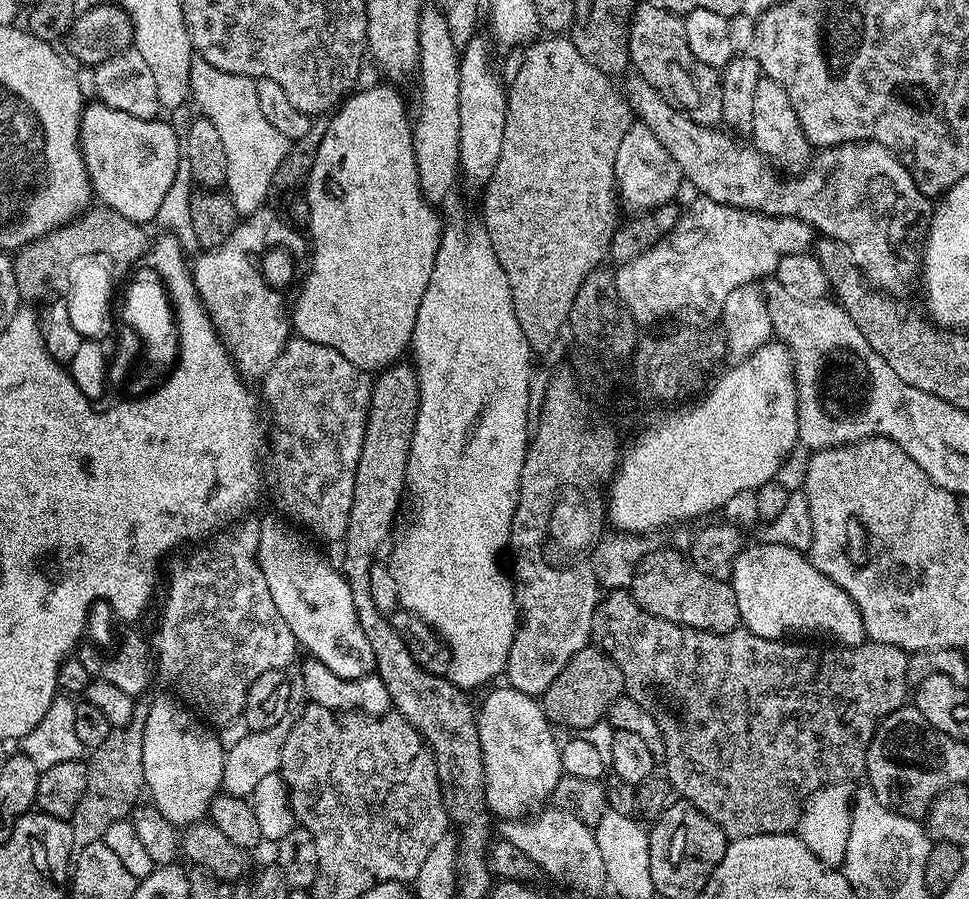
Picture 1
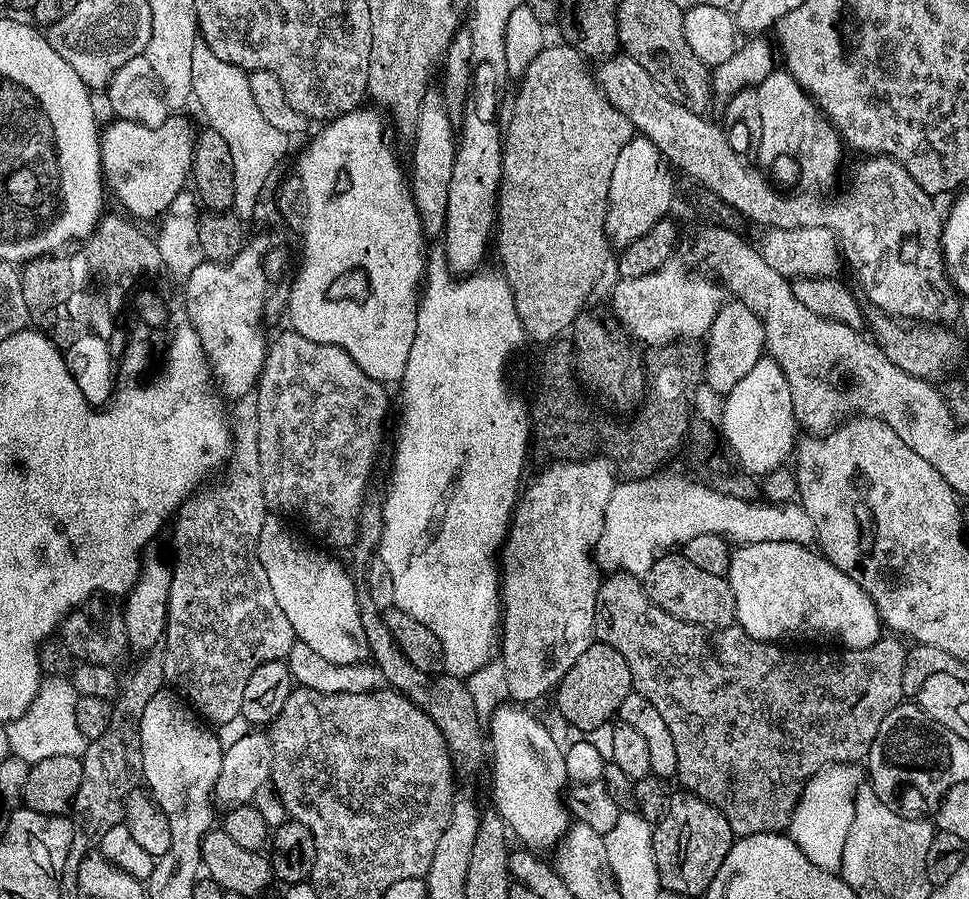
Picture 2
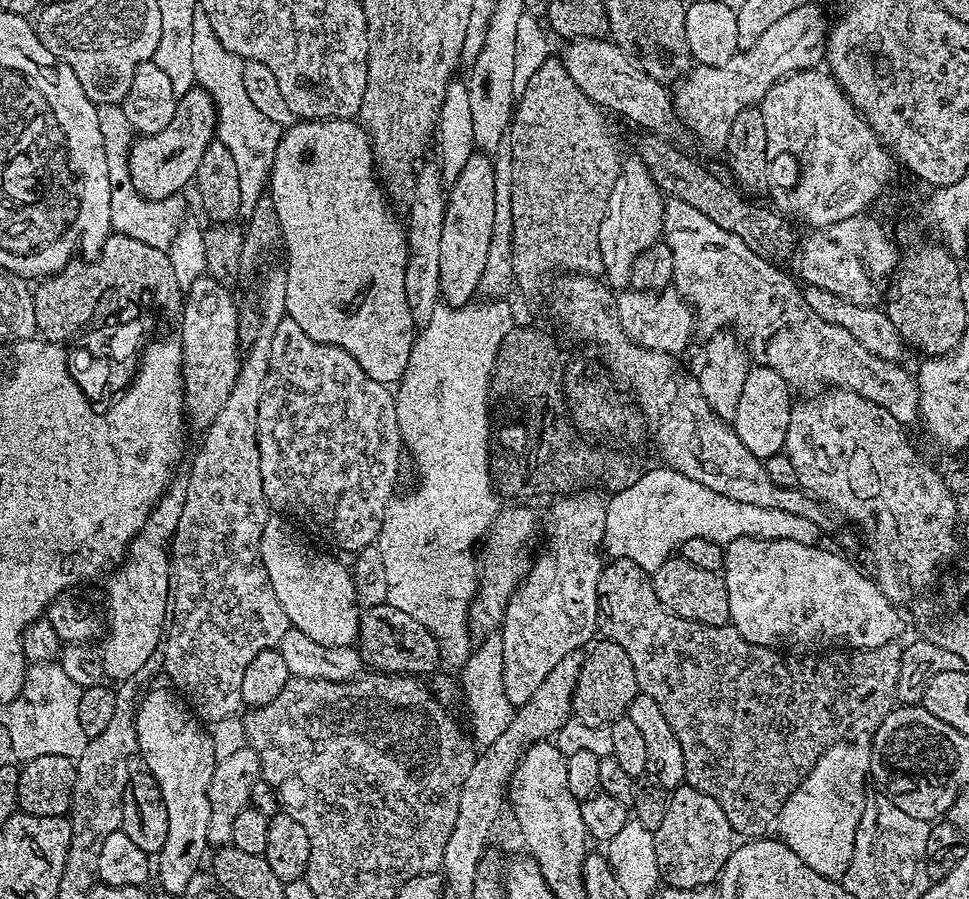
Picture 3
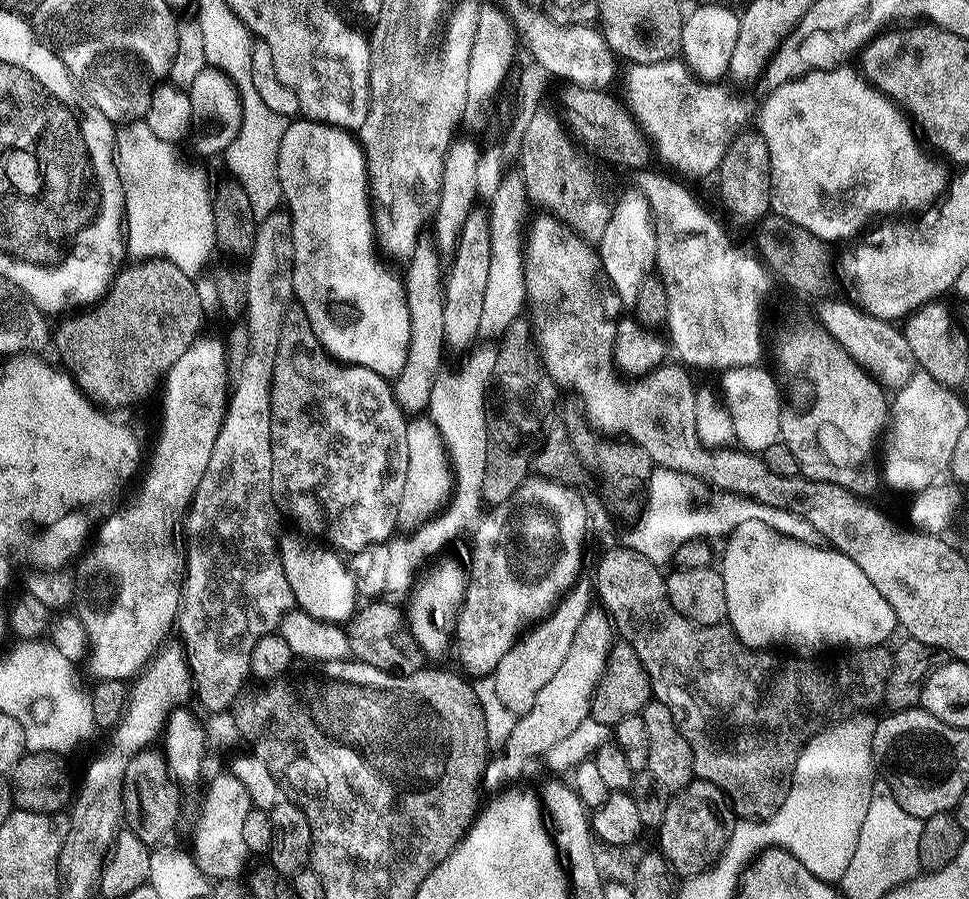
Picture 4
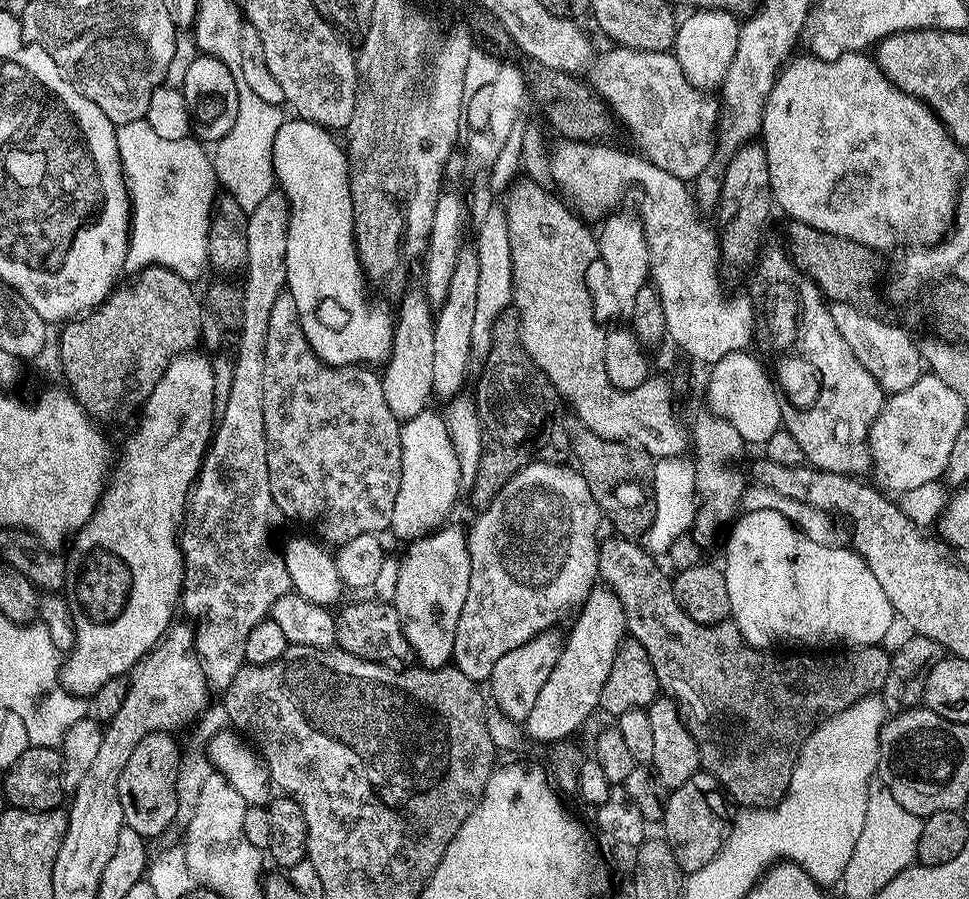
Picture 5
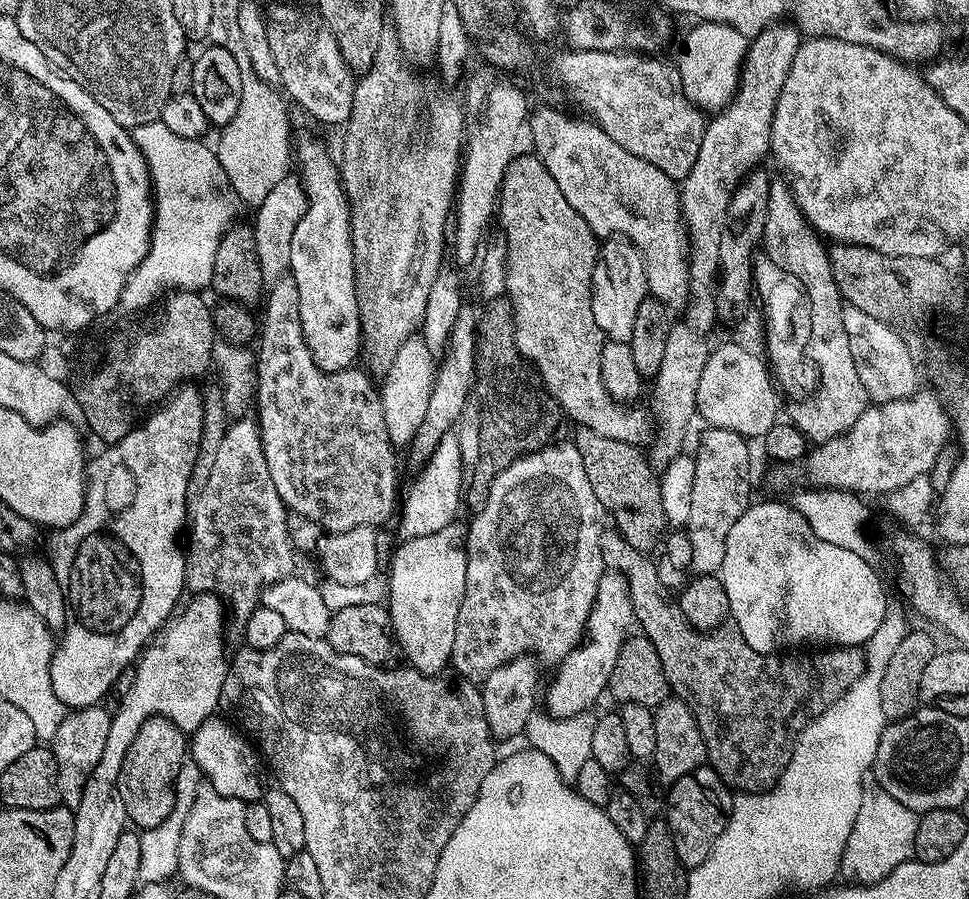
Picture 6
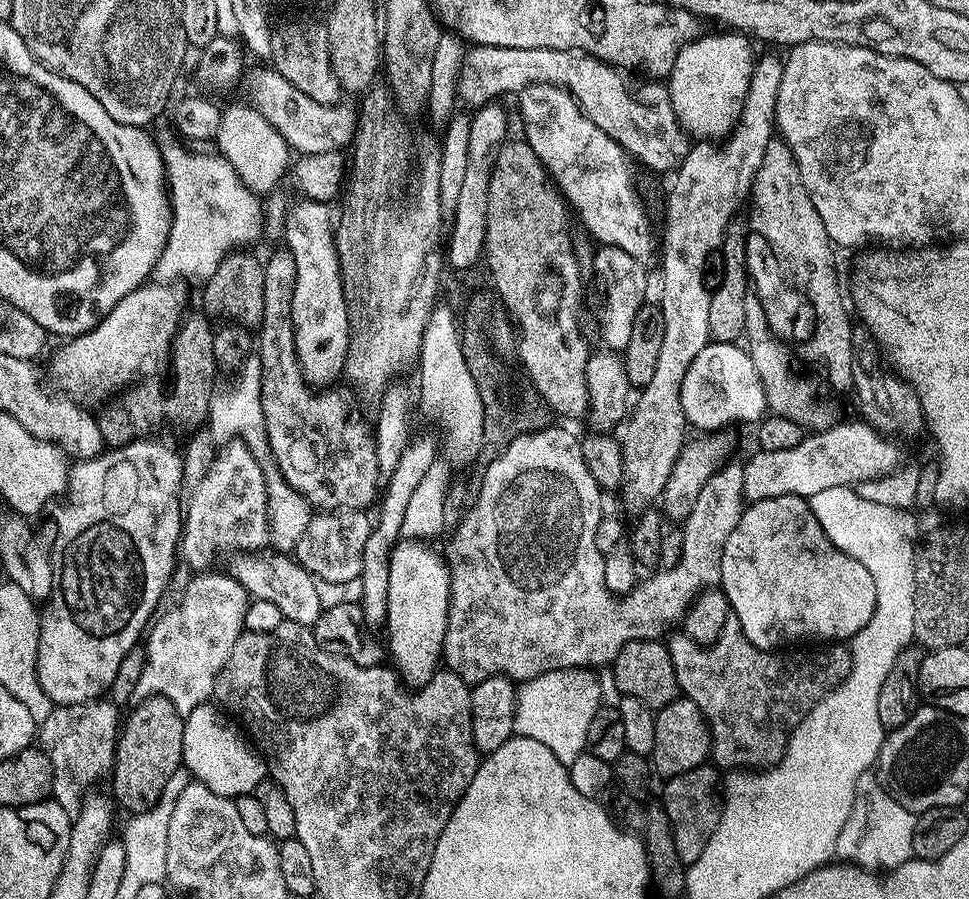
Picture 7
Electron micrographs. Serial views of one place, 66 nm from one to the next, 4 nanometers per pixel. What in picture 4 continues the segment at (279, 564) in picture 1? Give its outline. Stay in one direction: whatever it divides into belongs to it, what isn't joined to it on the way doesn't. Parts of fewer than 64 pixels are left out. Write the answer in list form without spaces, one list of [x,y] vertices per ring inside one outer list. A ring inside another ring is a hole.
[[[295,535],[280,536],[277,541],[277,556],[280,557],[280,565],[295,607],[325,624],[343,625],[352,619],[358,607],[351,570],[331,547],[313,542],[307,535]]]

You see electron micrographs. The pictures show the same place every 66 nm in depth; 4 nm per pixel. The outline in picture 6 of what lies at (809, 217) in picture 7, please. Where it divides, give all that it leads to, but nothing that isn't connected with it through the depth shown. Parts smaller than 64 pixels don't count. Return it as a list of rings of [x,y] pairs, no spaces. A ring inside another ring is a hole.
[[[773,179],[770,186],[770,206],[766,210],[762,248],[770,259],[783,270],[794,274],[806,288],[812,313],[807,359],[815,364],[819,376],[815,392],[807,400],[792,406],[787,419],[798,426],[798,430],[813,445],[825,444],[835,436],[848,432],[850,426],[862,418],[870,401],[866,386],[862,386],[862,378],[858,378],[854,354],[850,354],[850,337],[846,335],[846,325],[842,322],[846,301],[834,282],[828,248],[820,233],[808,223],[791,187],[783,179],[780,180]]]

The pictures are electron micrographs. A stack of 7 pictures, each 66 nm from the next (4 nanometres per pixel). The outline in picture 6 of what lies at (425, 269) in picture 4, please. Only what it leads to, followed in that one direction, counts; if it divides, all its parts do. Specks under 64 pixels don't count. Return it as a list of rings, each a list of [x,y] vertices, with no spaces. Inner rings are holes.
[[[412,335],[406,342],[402,342],[383,373],[384,385],[381,383],[378,388],[382,402],[382,418],[386,420],[386,430],[393,445],[409,445],[418,426],[422,424],[422,418],[426,418],[433,375],[434,354],[426,346],[423,335]]]

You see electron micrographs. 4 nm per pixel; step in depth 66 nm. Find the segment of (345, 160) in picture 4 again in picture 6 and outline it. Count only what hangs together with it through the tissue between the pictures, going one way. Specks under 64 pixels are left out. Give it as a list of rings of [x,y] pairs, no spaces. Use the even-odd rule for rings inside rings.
[[[304,136],[297,144],[294,144],[294,164],[298,169],[298,175],[304,185],[304,191],[308,196],[308,205],[306,206],[302,218],[298,222],[298,226],[294,230],[294,238],[290,242],[290,262],[288,267],[290,275],[294,278],[294,282],[298,286],[298,310],[300,311],[300,321],[302,322],[302,334],[306,346],[310,350],[310,354],[314,358],[314,362],[322,370],[327,372],[337,372],[343,368],[351,368],[357,363],[358,357],[362,352],[362,341],[360,339],[360,315],[358,314],[358,304],[356,302],[356,279],[354,278],[354,258],[352,257],[352,243],[350,242],[349,222],[348,222],[348,199],[344,197],[344,184],[340,180],[340,169],[337,161],[319,144],[316,140]]]

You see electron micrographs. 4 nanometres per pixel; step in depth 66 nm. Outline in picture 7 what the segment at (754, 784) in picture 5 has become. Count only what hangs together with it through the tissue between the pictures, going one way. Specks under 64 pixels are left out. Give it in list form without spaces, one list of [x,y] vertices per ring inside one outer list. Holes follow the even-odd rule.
[[[728,615],[722,634],[713,644],[694,643],[682,630],[677,636],[667,637],[670,662],[673,663],[677,689],[698,710],[702,710],[712,736],[710,760],[720,770],[767,770],[784,757],[792,739],[792,731],[799,728],[808,712],[829,692],[833,692],[850,674],[852,650],[840,642],[832,642],[817,656],[807,656],[800,650],[792,650],[787,656],[784,650],[765,650],[754,646],[746,634],[742,634],[742,622]]]

